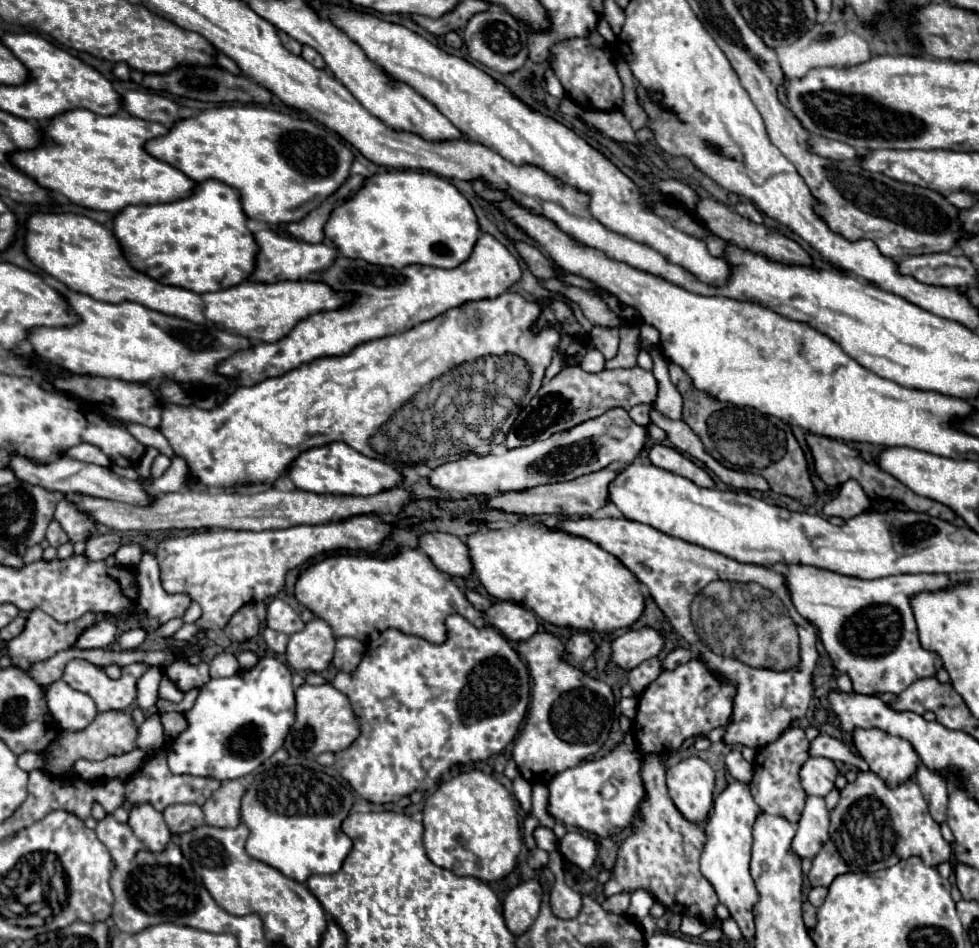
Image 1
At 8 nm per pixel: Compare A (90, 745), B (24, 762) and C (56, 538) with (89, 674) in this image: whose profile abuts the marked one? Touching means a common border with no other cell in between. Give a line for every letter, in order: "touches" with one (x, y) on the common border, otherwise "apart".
A: touches (112, 709)
B: apart
C: apart

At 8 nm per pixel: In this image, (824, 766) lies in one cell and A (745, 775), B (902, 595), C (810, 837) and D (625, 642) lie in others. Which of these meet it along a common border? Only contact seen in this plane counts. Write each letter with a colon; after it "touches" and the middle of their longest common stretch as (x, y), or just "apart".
A: apart
B: apart
C: touches (815, 795)
D: apart

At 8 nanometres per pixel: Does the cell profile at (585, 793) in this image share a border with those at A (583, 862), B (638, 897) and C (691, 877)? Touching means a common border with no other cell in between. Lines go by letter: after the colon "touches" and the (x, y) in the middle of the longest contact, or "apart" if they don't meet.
A: touches (580, 830)
B: apart
C: touches (643, 790)

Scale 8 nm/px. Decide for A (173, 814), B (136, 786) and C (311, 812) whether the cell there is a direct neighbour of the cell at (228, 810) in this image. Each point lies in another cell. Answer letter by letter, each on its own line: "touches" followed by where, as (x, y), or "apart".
A: touches (203, 814)
B: touches (211, 794)
C: touches (240, 802)

